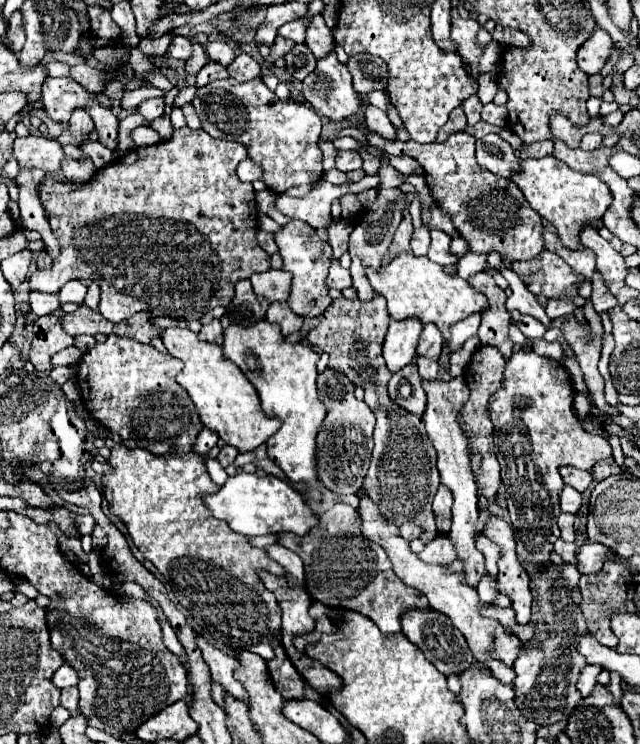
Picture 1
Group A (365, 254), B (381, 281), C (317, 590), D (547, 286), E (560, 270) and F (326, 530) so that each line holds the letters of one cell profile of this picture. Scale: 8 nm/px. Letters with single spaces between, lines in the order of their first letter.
A
B
C F
D E

